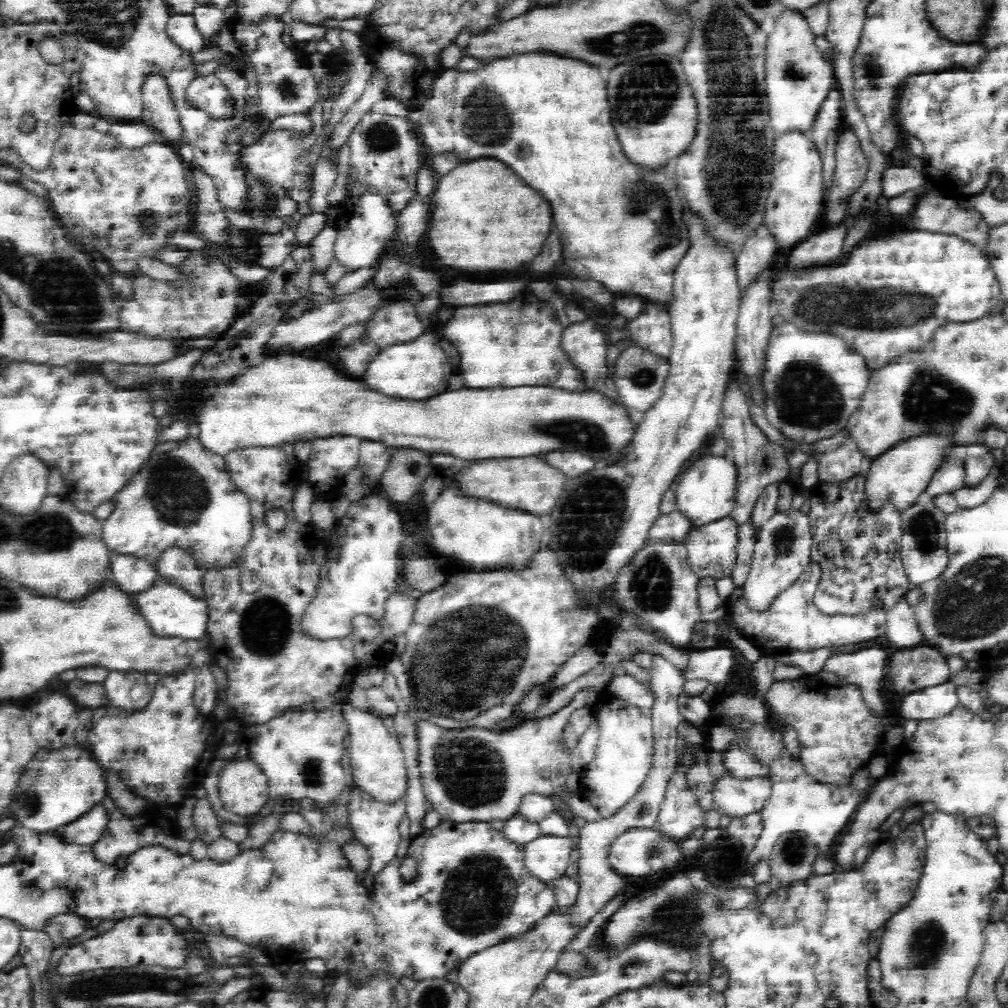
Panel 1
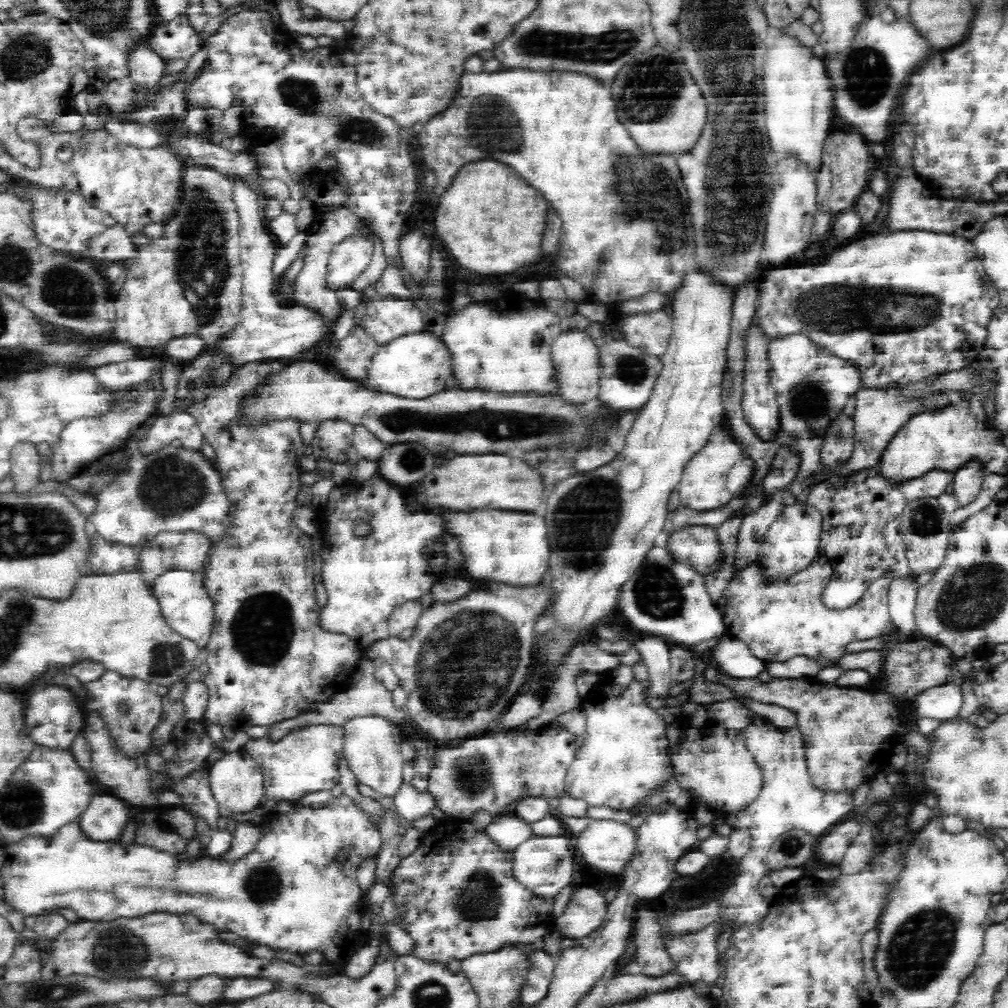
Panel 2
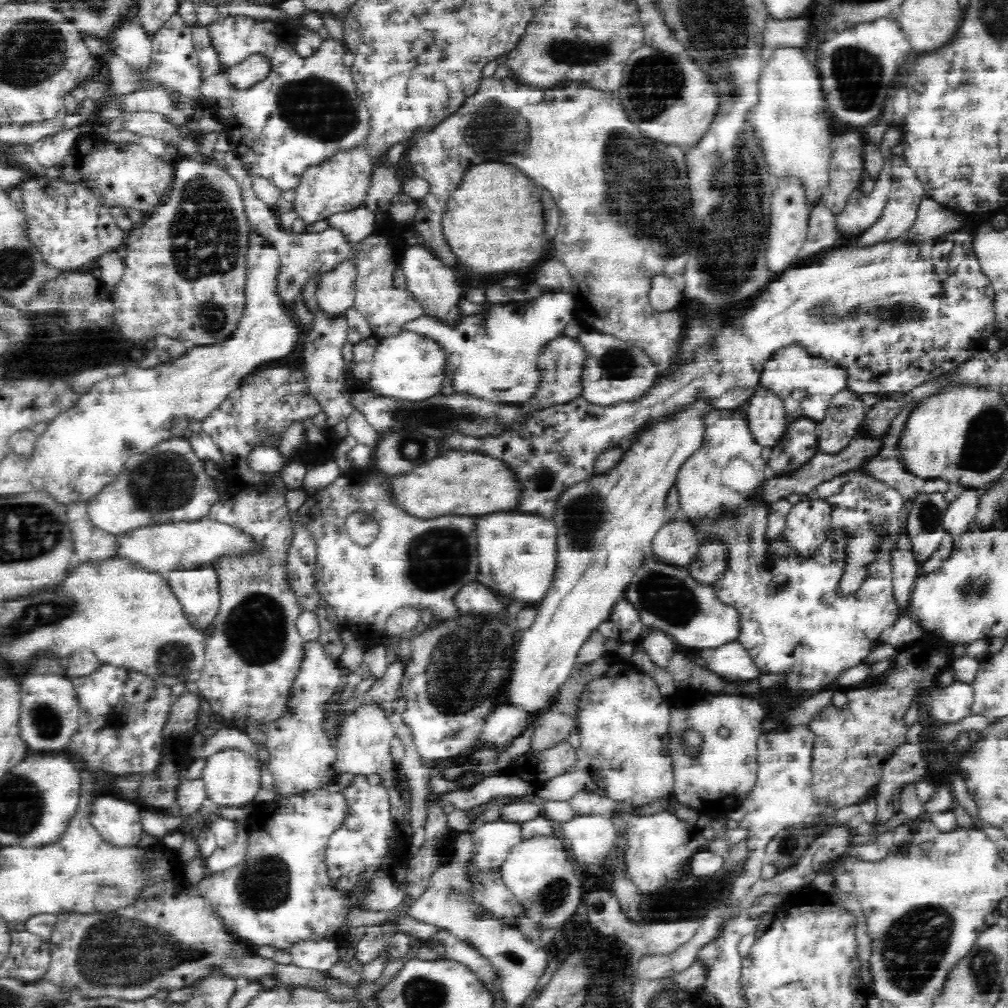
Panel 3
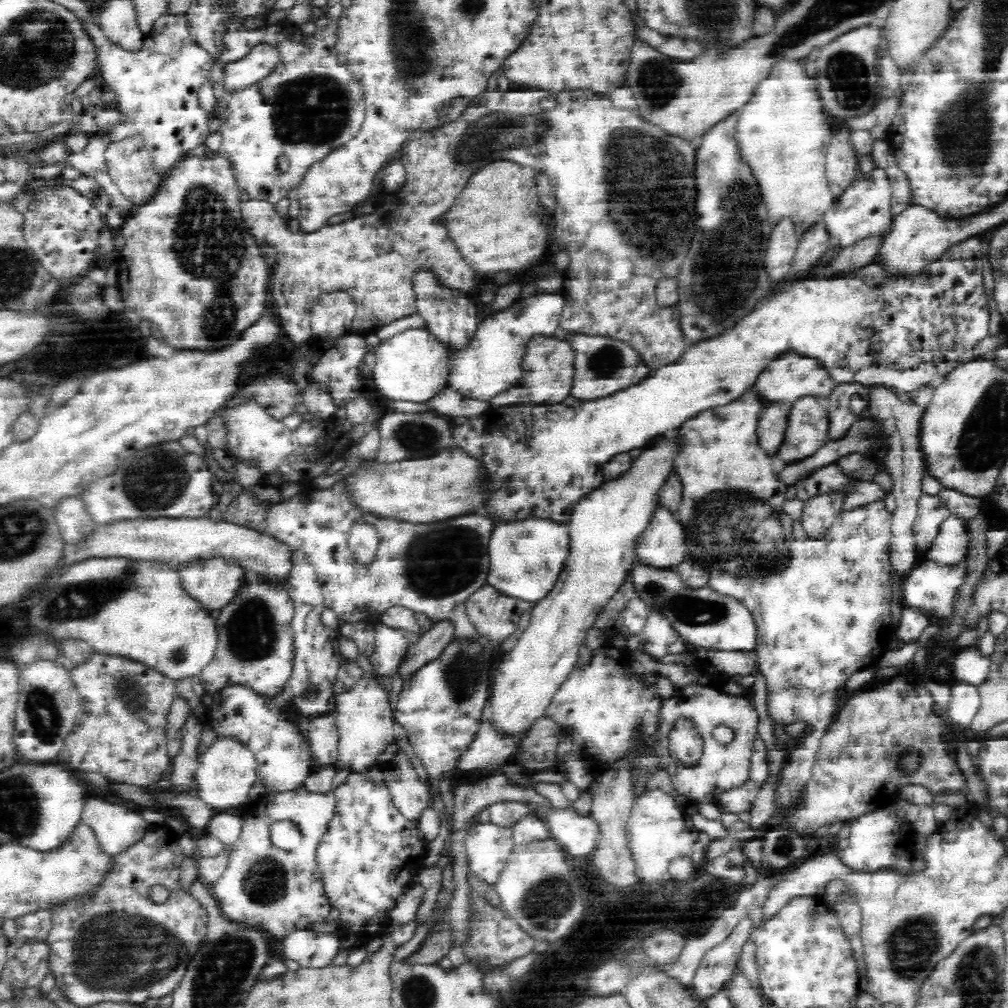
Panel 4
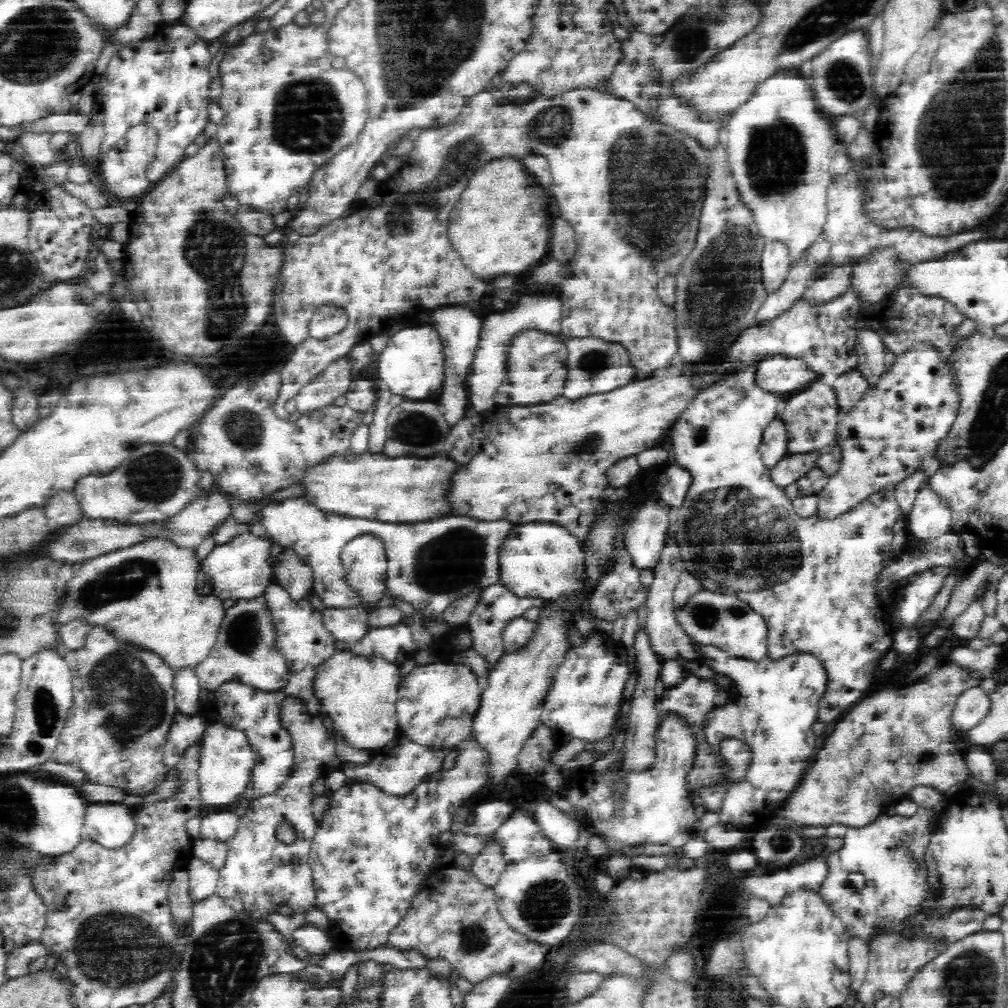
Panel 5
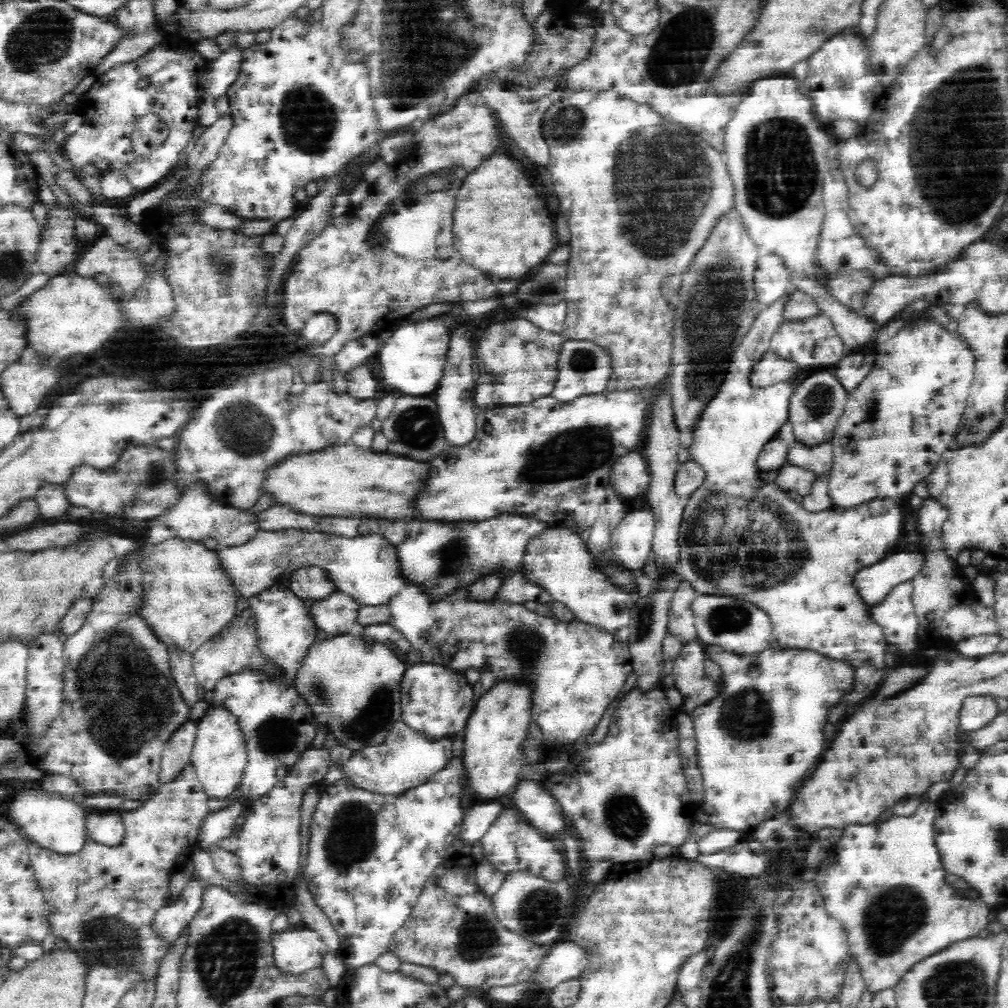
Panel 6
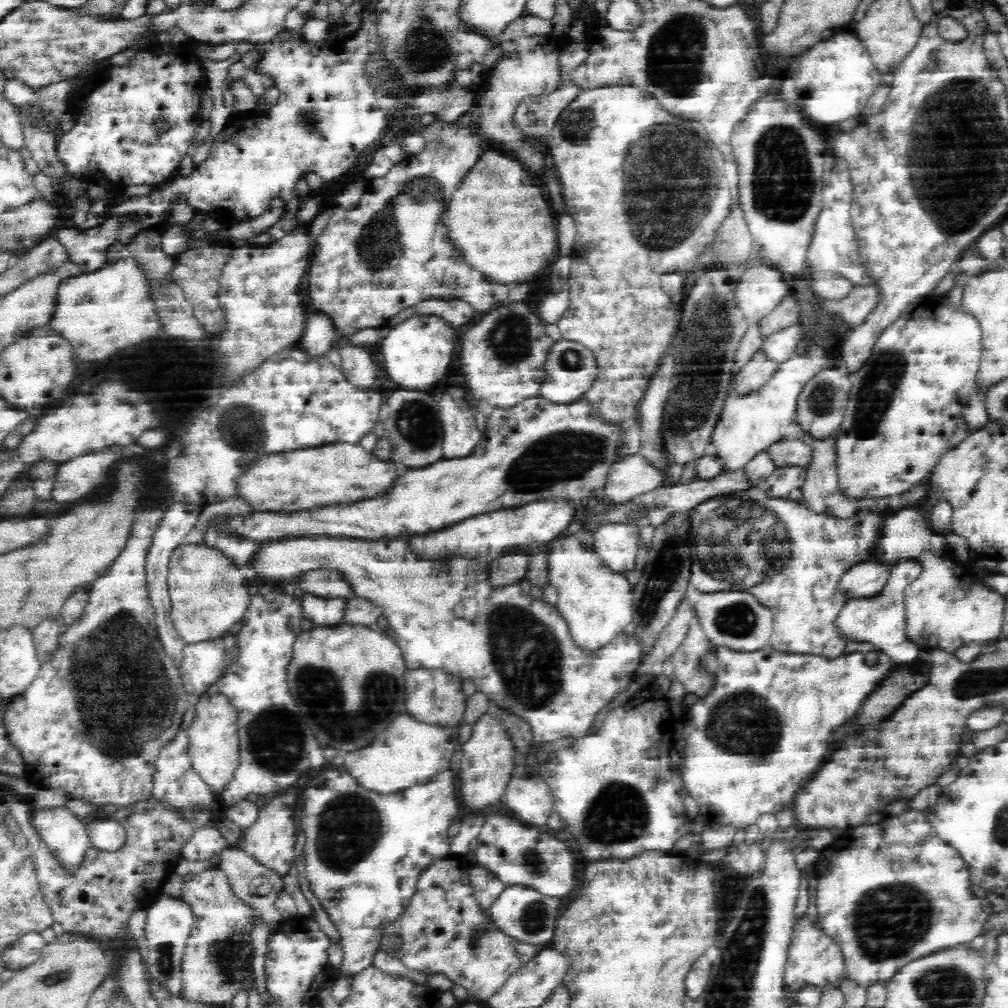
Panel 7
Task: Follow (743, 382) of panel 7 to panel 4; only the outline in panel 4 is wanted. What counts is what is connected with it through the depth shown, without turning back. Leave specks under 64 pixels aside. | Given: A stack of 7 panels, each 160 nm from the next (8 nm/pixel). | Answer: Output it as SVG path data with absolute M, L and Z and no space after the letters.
M786 353L764 367L755 380L754 387L763 398L791 406L802 395L816 395L816 397L826 398L835 386L836 383L829 377L828 371L820 366L817 360L794 353Z

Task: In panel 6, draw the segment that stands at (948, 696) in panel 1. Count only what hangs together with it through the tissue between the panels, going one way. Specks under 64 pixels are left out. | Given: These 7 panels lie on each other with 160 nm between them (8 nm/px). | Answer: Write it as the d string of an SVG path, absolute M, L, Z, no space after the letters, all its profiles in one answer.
M968 696L959 712L960 728L974 732L988 726L1000 712L998 704L998 700L990 696Z

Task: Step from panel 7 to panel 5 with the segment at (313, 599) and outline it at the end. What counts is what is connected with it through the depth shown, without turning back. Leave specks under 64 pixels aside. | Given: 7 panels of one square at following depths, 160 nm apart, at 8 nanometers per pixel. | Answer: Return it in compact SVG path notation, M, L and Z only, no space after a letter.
M360 604L351 607L325 607L320 613L322 624L337 641L348 644L358 642L370 628L368 612Z

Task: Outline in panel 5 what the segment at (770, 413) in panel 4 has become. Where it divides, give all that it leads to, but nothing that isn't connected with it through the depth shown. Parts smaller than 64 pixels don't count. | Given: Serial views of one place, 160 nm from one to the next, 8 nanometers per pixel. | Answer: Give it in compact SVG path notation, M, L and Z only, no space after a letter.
M780 419L770 422L764 429L759 453L766 468L771 469L776 466L788 454L787 436L786 425Z

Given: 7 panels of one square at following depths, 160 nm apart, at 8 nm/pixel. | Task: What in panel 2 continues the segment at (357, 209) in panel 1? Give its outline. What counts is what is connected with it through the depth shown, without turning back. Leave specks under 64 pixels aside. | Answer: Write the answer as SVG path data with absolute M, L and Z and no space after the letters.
M373 232L344 238L328 255L326 286L328 290L339 294L351 289L354 280L368 268L373 247Z

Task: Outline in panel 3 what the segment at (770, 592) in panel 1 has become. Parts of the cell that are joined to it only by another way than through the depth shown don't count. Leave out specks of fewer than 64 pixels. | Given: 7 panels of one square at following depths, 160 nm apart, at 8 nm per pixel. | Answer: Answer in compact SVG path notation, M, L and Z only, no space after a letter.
M826 500L801 501L793 506L782 536L800 557L809 557L827 540L832 512Z

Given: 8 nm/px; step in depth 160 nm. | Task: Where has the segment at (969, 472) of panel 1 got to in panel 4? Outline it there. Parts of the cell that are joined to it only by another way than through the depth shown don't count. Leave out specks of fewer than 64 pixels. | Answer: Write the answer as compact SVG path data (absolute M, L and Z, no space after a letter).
M951 513L920 560L946 567L956 567L965 562L970 541L969 523L969 520L962 520L958 514Z

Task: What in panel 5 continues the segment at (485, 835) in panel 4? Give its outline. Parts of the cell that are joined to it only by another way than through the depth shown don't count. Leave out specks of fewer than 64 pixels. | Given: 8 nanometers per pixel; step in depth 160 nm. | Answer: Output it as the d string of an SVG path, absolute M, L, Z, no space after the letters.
M491 834L482 838L486 846L474 858L471 870L484 886L493 889L506 868L506 862L501 856L501 848L491 841Z

